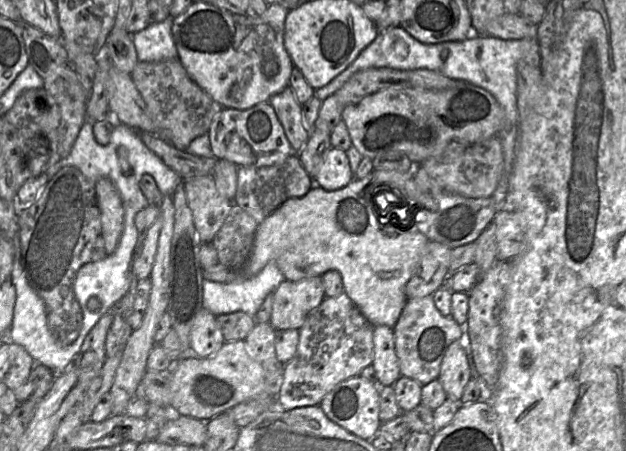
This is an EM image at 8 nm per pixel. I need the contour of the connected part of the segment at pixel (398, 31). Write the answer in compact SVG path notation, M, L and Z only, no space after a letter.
M401 26L380 30L375 40L368 45L358 57L330 83L315 91L315 97L321 101L340 89L356 72L367 68L387 67L396 70L427 69L438 72L451 79L463 80L490 92L498 101L504 112L498 138L502 145L503 171L497 188L491 196L497 208L500 208L507 196L510 176L513 171L518 134L517 104L517 63L526 53L526 39L505 40L493 36L472 34L462 41L448 41L426 44L412 37Z

